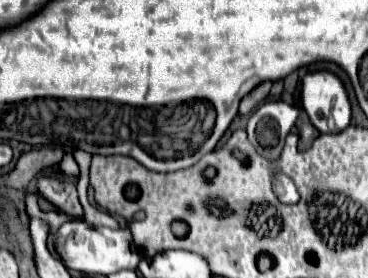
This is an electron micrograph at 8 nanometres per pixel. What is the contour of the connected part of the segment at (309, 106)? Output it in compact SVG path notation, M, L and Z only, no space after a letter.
M331 71L303 77L303 109L321 133L341 133L351 123L351 101L343 81Z

